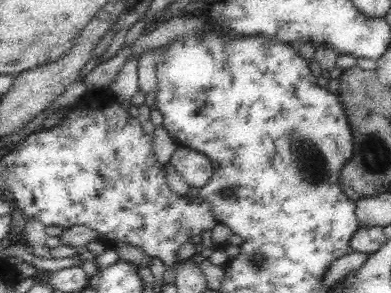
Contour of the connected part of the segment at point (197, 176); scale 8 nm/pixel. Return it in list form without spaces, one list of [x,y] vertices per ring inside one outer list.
[[[180,145],[171,159],[171,165],[178,171],[190,188],[202,188],[213,177],[213,166],[206,155]]]

